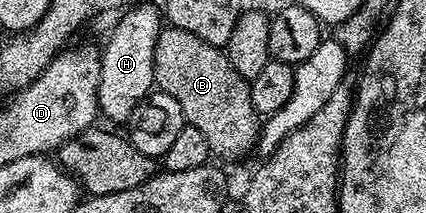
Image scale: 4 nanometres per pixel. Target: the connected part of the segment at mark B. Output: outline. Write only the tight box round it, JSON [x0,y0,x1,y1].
[154,26,260,159]

